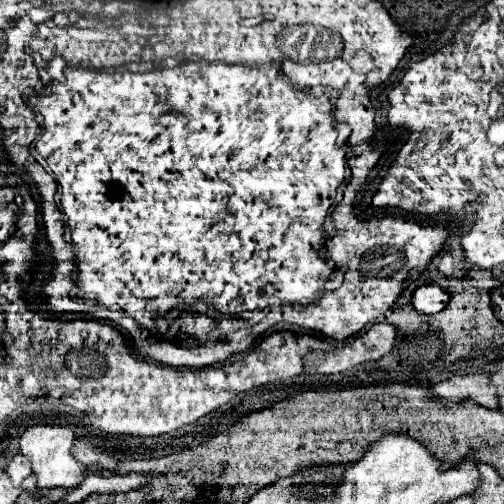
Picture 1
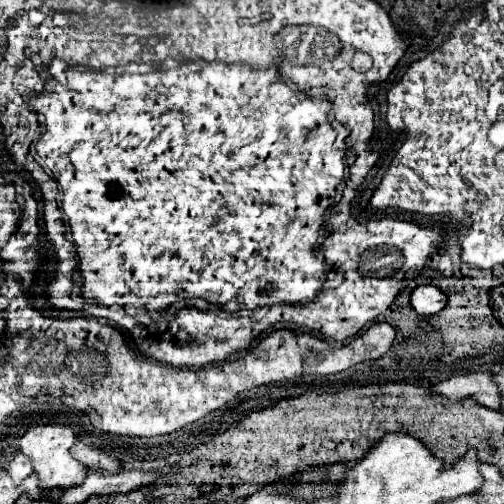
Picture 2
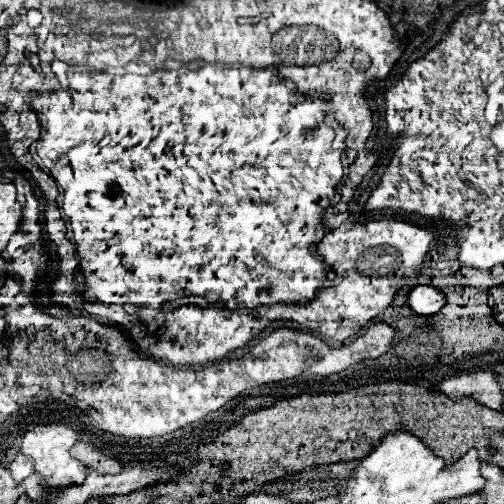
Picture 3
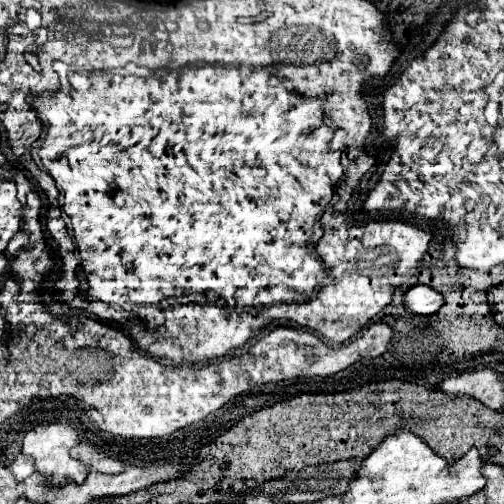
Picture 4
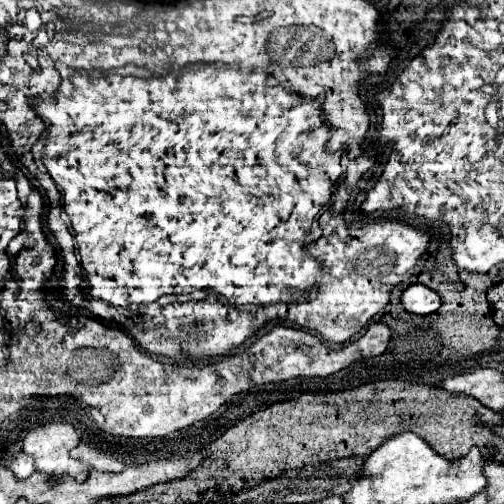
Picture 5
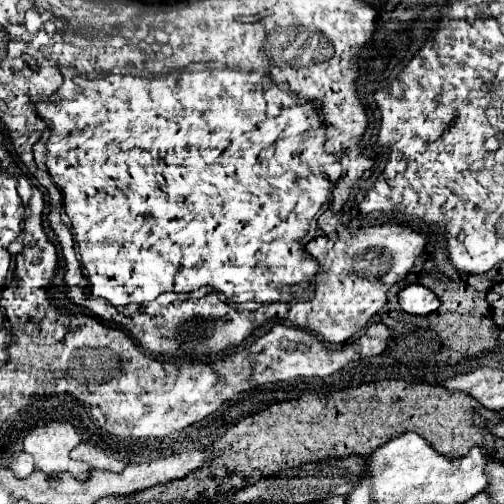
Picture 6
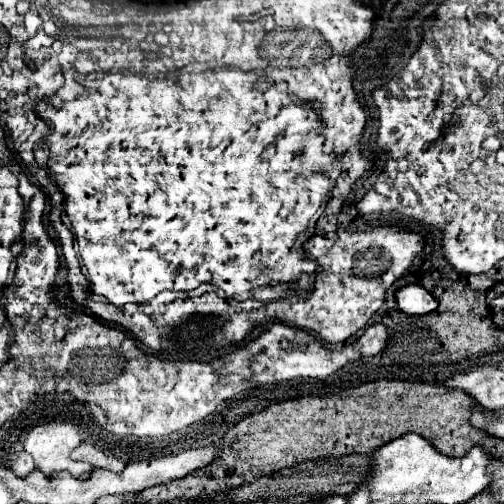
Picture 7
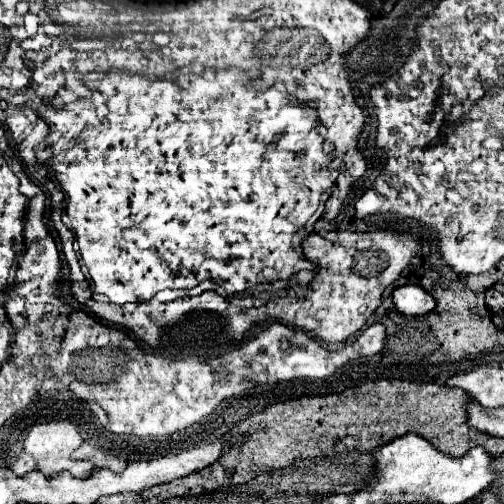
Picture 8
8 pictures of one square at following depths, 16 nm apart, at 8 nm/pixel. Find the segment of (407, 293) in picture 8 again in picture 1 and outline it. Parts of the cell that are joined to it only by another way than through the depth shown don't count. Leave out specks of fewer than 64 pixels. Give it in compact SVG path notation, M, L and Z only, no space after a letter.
M438 284L420 286L412 296L412 304L420 314L436 314L446 308L448 300L450 300L450 294L442 290Z

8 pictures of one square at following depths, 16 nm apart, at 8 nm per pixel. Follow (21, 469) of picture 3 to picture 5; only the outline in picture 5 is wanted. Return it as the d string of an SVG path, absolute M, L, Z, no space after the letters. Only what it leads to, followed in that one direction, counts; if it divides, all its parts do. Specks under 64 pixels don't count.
M20 452L20 454L16 456L16 460L10 464L10 470L14 472L14 476L16 476L18 480L28 478L28 476L34 472L34 460L32 460L32 456Z

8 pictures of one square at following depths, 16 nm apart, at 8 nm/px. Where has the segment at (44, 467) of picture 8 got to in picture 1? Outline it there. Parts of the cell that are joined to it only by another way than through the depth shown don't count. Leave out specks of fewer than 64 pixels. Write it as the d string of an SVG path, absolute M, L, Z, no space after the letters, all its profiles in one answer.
M32 426L20 436L20 454L24 454L30 460L32 472L38 478L38 488L56 488L56 486L76 488L84 480L86 466L78 464L72 458L70 454L72 444L74 434L66 426Z

